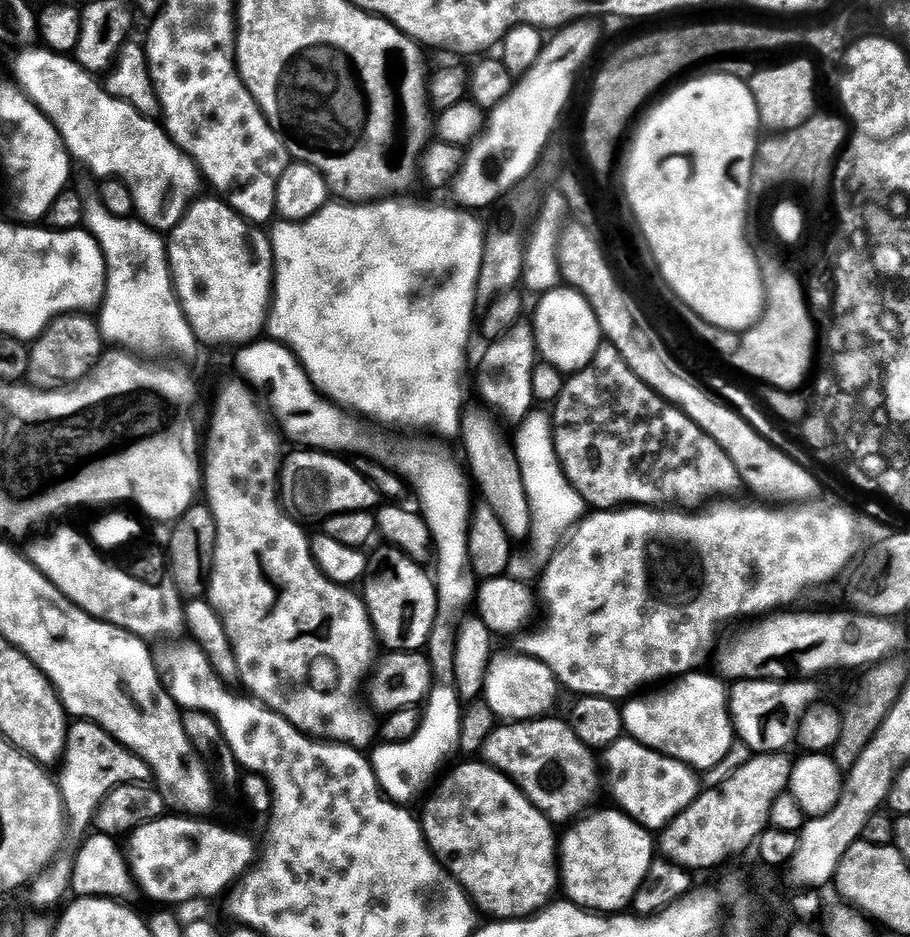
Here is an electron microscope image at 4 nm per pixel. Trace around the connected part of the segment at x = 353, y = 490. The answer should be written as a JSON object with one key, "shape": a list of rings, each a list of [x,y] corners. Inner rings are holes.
{"shape":[[[323,450],[296,451],[300,452],[289,451],[287,453],[284,466],[280,471],[278,491],[283,503],[287,505],[297,517],[303,518],[305,521],[316,520],[316,522],[322,522],[326,517],[333,516],[334,514],[372,512],[381,507],[382,497],[380,492],[366,478],[362,478],[362,474],[358,474],[358,470],[354,470],[354,466],[351,462],[347,459],[344,461],[342,458],[343,455],[333,454]]]}

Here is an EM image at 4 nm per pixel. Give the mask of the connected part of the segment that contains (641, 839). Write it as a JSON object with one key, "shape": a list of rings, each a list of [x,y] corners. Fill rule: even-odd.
{"shape":[[[611,811],[581,815],[558,840],[562,888],[568,891],[567,899],[597,914],[623,913],[631,905],[638,886],[642,886],[654,859],[653,833],[625,812]]]}

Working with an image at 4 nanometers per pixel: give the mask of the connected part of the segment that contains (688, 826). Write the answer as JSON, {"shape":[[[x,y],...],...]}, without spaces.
{"shape":[[[754,754],[742,770],[726,778],[722,786],[704,788],[685,812],[673,818],[658,836],[658,852],[679,868],[712,868],[734,852],[742,852],[759,841],[769,827],[768,814],[773,801],[789,791],[793,761],[784,754]]]}

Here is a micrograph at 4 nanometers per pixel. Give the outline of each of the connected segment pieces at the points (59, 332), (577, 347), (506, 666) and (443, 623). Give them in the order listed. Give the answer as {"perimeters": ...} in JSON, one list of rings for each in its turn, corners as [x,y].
{"perimeters":[[[[68,312],[57,316],[28,349],[28,376],[40,386],[67,386],[83,380],[95,368],[106,351],[106,341],[100,334],[100,325],[84,312]]],[[[557,286],[539,300],[532,318],[539,357],[565,374],[580,371],[593,360],[604,340],[593,308],[579,291],[567,286]]],[[[531,655],[491,657],[491,664],[485,675],[483,699],[488,701],[490,710],[504,722],[539,720],[547,717],[562,693],[562,685],[556,675],[540,660]]],[[[444,618],[437,619],[432,628],[426,645],[426,655],[428,663],[432,666],[435,683],[423,705],[418,734],[401,744],[381,743],[380,749],[377,747],[371,753],[372,769],[380,783],[381,792],[397,804],[408,806],[411,805],[411,800],[419,801],[433,787],[437,777],[445,771],[444,763],[452,755],[457,755],[460,747],[462,701],[455,686],[456,635],[457,629],[453,622],[451,624]]]]}

